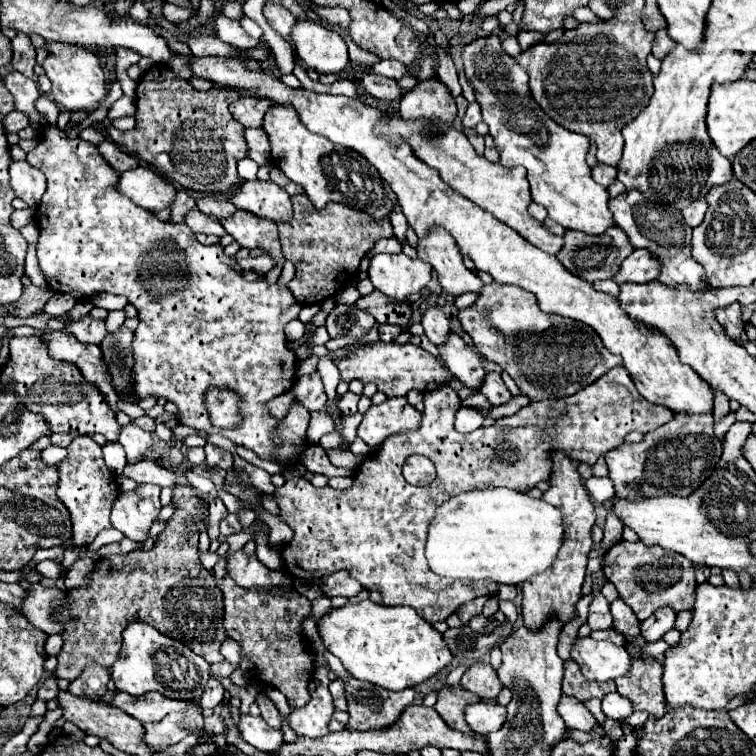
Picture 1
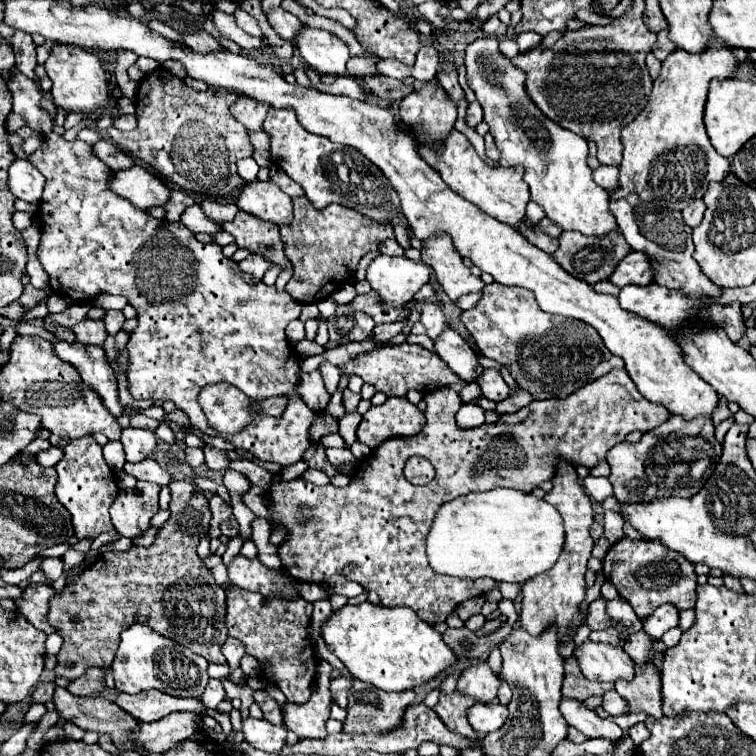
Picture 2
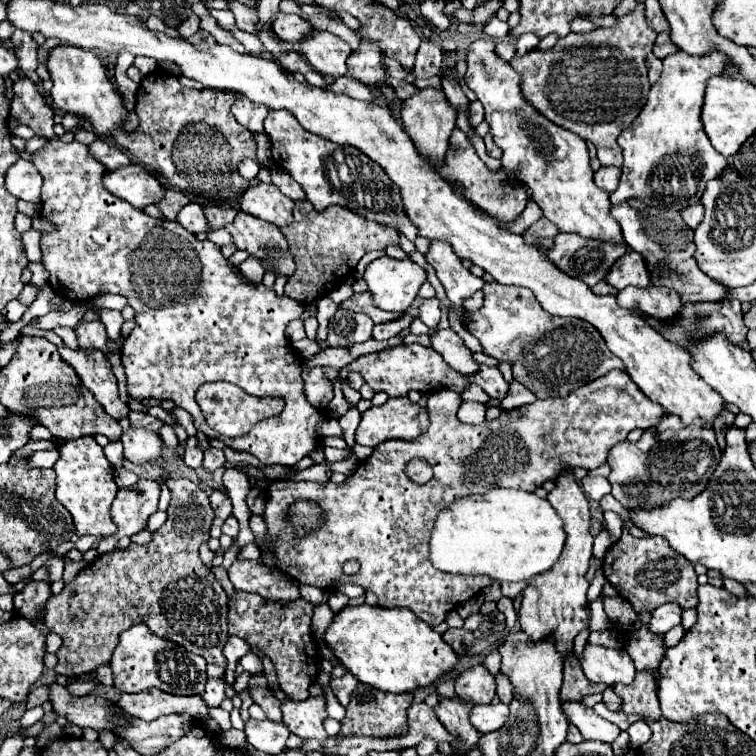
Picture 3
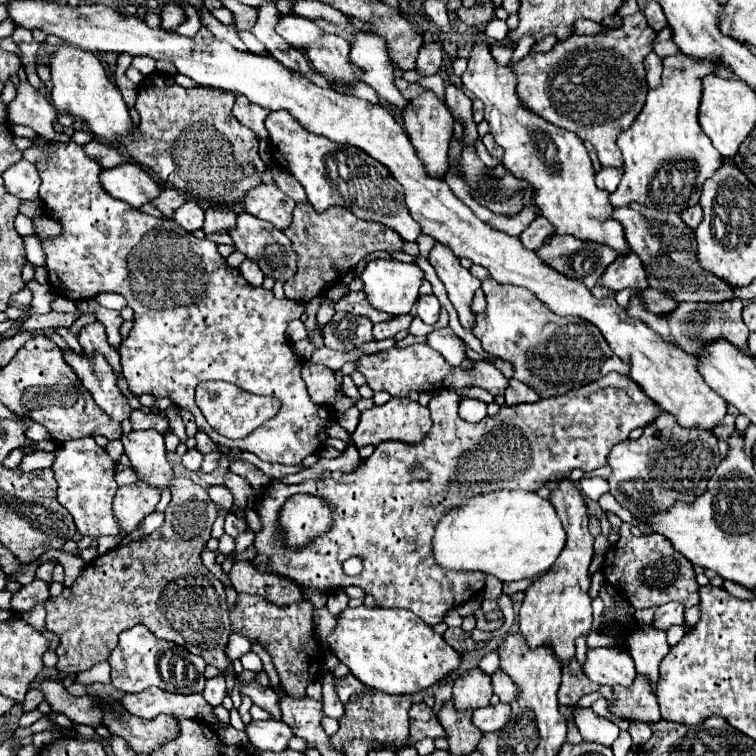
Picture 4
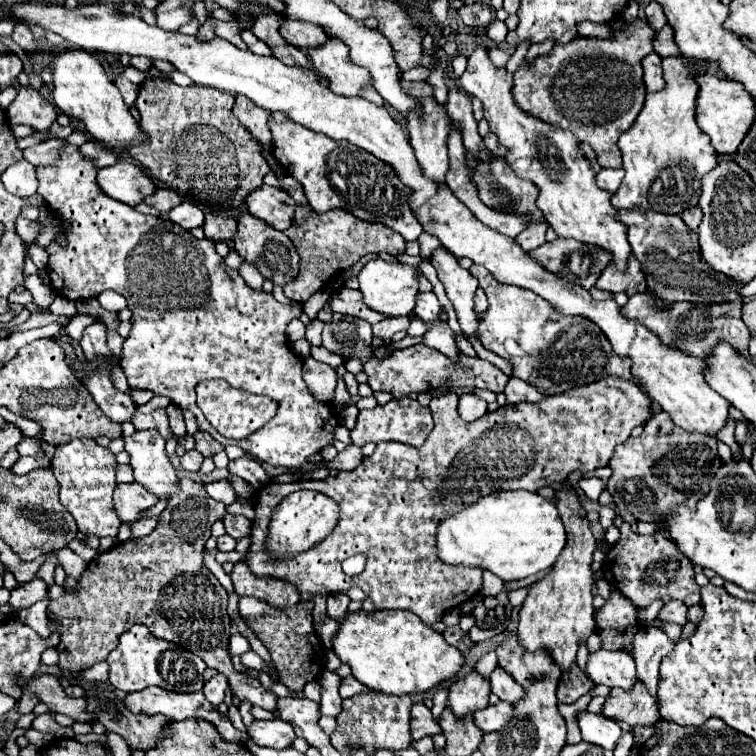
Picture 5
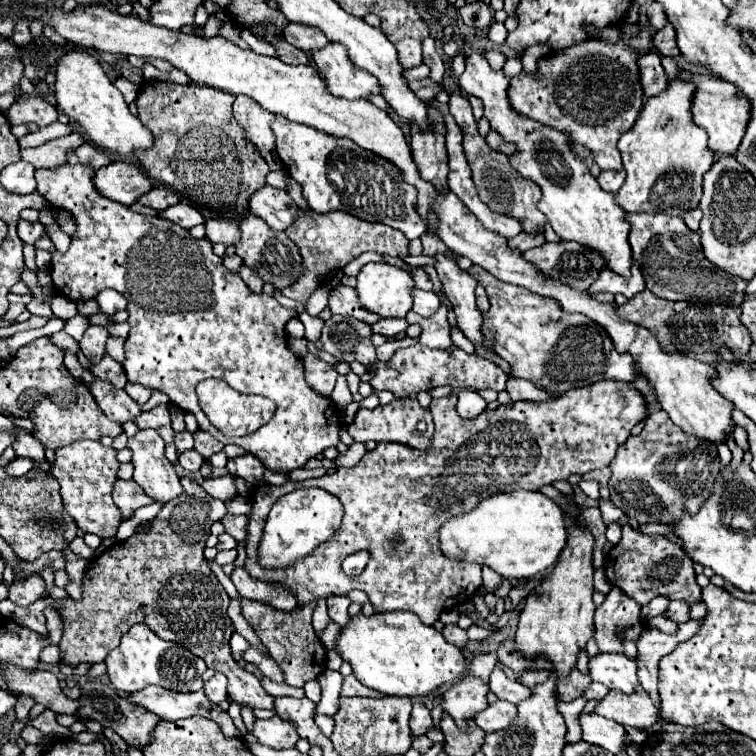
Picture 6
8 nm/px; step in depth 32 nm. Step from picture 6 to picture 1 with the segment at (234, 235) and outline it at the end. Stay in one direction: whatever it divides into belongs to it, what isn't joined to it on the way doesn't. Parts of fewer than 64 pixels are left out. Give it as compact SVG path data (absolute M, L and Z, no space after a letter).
M204 196L204 198L198 198L196 200L196 206L204 212L204 214L210 214L210 216L214 216L214 218L218 218L218 220L224 220L224 218L228 218L230 214L234 214L236 212L236 206L232 204L232 202L226 202L224 198L208 198L208 196Z

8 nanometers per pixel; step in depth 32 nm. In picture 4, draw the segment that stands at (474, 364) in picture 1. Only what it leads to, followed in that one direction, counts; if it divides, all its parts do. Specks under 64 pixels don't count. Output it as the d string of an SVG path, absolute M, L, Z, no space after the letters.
M450 326L434 328L434 330L426 336L426 344L428 344L430 348L438 350L450 364L462 366L462 368L470 368L468 356L464 354L464 348L462 348L462 340L450 330Z

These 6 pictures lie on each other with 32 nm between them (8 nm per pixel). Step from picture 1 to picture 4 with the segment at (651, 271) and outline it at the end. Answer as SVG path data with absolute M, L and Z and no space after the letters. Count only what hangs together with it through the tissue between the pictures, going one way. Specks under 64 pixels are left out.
M630 252L624 260L620 260L620 264L612 262L606 268L604 276L598 280L598 284L612 290L612 292L618 292L624 288L632 288L632 290L642 292L648 288L644 268L640 264L640 258L634 252Z

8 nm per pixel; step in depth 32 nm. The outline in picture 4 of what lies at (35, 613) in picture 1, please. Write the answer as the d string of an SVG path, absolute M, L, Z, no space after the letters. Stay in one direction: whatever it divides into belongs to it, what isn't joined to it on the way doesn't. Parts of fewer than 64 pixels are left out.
M32 580L30 584L22 586L18 592L12 594L10 606L12 606L16 612L26 612L26 610L30 610L34 604L46 602L48 598L50 598L50 594L48 594L48 584L42 582L42 580Z

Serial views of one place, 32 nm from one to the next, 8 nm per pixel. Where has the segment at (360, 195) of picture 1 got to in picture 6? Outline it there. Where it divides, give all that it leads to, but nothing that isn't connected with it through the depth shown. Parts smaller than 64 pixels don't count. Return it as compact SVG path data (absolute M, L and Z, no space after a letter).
M276 116L272 132L276 134L276 154L302 186L302 196L314 212L350 212L360 220L392 226L410 240L426 232L424 218L418 214L418 190L404 180L400 168L390 160L360 148L350 138L336 138L306 124L284 120L284 116Z

